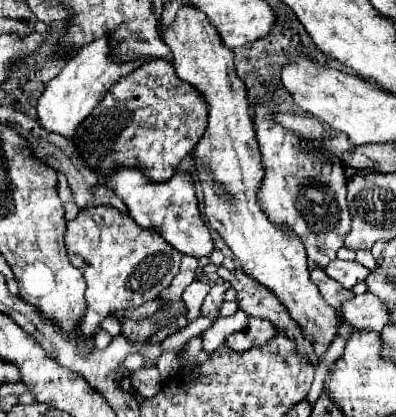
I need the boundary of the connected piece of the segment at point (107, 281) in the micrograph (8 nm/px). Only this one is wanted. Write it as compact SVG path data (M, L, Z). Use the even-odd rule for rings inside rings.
M110 205L86 207L68 221L66 247L72 265L80 267L86 279L86 313L78 321L78 331L84 337L94 337L106 317L158 299L176 277L182 257L156 231L142 229L130 215L122 215Z

